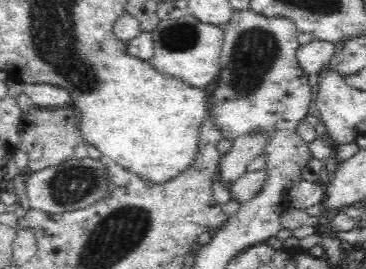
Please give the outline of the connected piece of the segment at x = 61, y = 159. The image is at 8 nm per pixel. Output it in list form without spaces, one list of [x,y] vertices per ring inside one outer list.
[[[69,107],[36,108],[24,113],[19,123],[19,145],[17,151],[24,152],[28,157],[27,169],[35,172],[51,166],[59,166],[75,156],[78,144],[84,143],[80,134],[79,116],[77,111]]]

